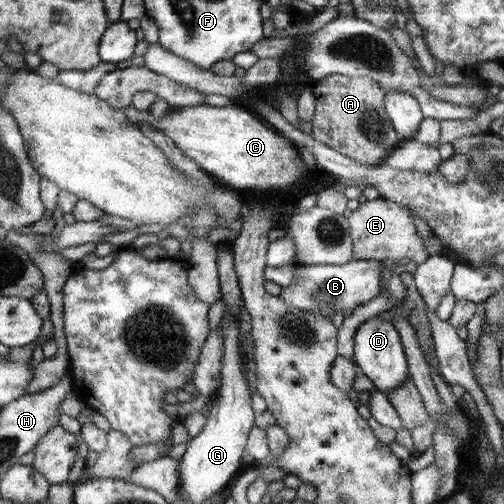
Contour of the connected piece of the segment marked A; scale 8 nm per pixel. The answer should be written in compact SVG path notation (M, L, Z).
M331 74L312 84L315 96L315 113L312 132L318 142L341 152L356 163L367 166L382 165L388 154L404 141L393 127L386 112L386 90L369 78L352 78Z

